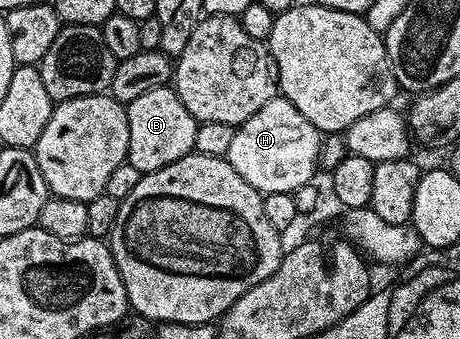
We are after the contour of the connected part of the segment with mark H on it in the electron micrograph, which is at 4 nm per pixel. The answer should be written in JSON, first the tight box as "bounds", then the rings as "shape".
{"bounds":[227,96,322,195],"shape":[[[278,96],[263,104],[255,116],[234,129],[227,160],[235,172],[239,172],[239,176],[260,190],[262,195],[273,194],[276,190],[294,192],[314,181],[317,157],[321,154],[321,138],[322,131],[315,129],[295,104]]]}

